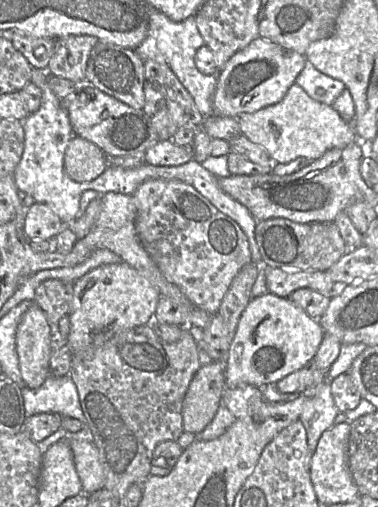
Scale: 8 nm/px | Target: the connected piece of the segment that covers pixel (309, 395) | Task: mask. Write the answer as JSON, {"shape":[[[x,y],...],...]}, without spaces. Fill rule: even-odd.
{"shape":[[[328,373],[323,383],[307,388],[302,393],[306,401],[299,419],[307,432],[309,450],[314,453],[321,435],[335,425],[340,411],[331,393]]]}

